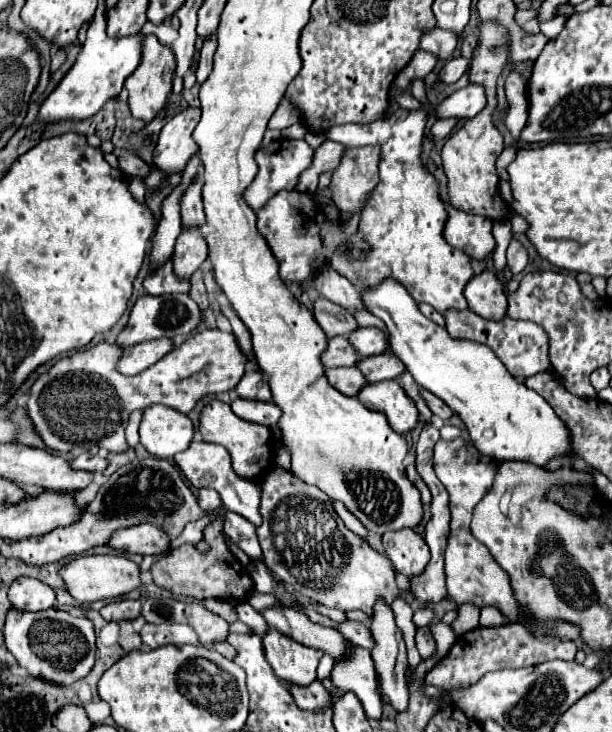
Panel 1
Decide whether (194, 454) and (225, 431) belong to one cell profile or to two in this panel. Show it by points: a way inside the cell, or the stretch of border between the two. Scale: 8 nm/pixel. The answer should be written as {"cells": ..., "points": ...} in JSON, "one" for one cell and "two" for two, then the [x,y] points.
{"cells":"two","points":[[199,438],[207,443],[216,443],[227,449],[232,461],[232,468],[237,475],[247,479],[260,480]]}

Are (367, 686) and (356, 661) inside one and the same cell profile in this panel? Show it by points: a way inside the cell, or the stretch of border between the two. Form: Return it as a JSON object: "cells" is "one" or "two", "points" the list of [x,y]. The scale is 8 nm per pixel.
{"cells":"one","points":[[362,684]]}

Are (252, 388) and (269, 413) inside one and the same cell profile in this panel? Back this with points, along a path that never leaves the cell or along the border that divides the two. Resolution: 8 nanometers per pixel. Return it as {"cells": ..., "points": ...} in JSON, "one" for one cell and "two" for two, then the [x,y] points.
{"cells":"two","points":[[235,396],[242,397],[243,399],[264,402],[269,402],[272,400]]}

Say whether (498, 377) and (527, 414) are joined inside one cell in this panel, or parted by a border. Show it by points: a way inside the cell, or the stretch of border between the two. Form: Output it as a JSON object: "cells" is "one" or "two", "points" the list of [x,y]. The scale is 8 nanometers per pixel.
{"cells":"one","points":[[521,413]]}

